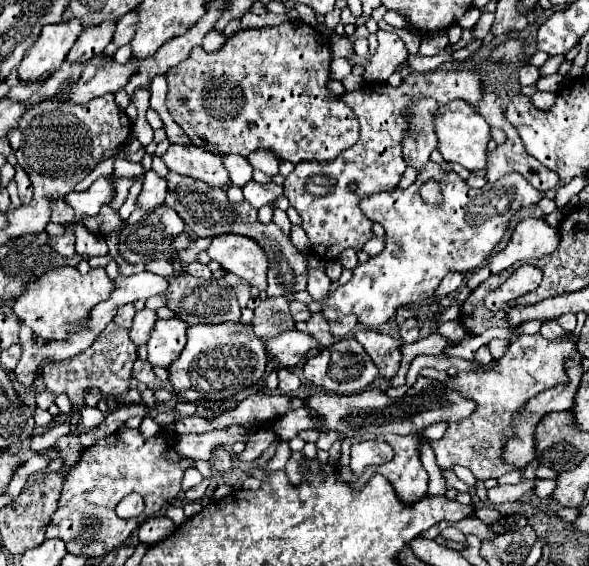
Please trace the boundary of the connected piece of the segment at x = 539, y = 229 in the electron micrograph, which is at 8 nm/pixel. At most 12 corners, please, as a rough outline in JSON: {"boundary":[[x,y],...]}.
{"boundary":[[544,218],[516,224],[508,246],[466,284],[474,290],[516,262],[552,254],[556,228]]}

